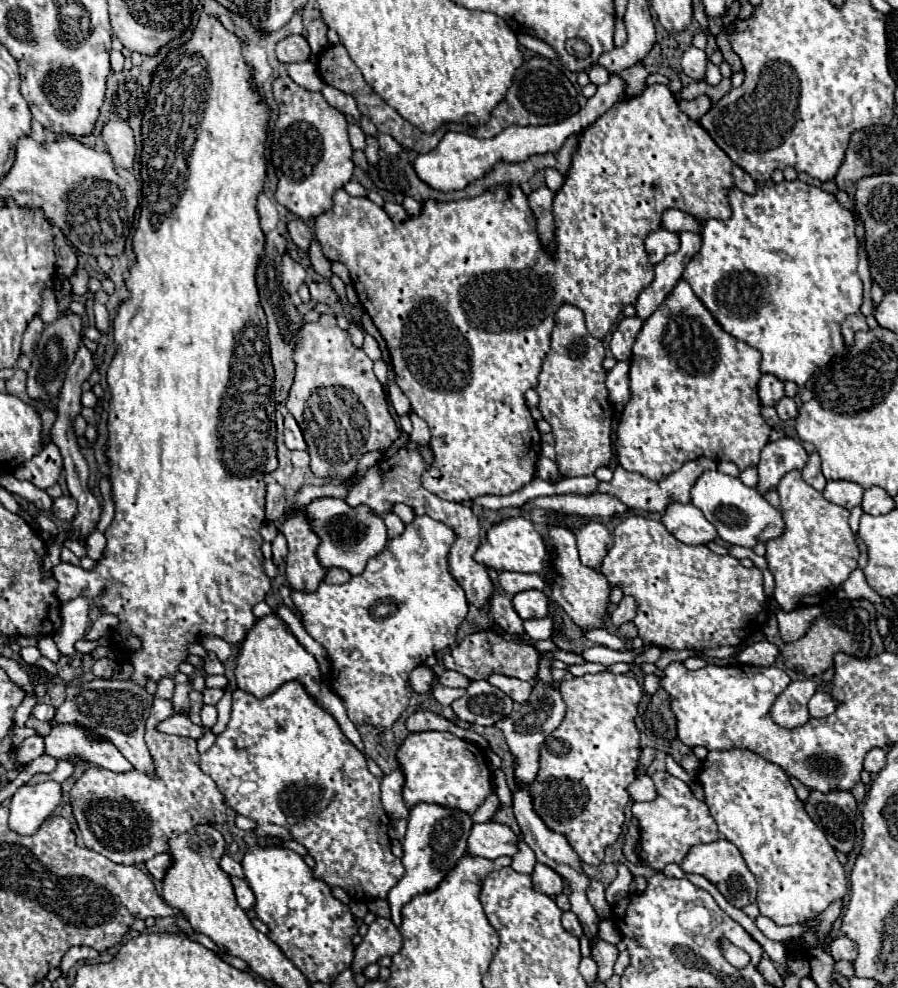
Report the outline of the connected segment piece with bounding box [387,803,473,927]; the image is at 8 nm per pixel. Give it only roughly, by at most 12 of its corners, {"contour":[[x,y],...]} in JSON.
{"contour":[[435,803],[411,809],[405,877],[389,891],[391,921],[433,891],[467,851],[473,819]]}

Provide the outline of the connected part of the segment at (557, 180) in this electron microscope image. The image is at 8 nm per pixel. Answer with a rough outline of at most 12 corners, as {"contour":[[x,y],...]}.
{"contour":[[545,169],[545,181],[553,193],[561,189],[563,177],[557,169]]}

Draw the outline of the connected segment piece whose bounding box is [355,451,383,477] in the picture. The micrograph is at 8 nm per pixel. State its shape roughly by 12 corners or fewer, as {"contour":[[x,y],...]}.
{"contour":[[368,452],[359,459],[355,477],[383,458],[383,452]]}

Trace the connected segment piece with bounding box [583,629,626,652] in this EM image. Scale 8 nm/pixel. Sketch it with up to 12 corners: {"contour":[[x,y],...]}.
{"contour":[[603,629],[583,631],[589,641],[626,651],[623,641]]}

